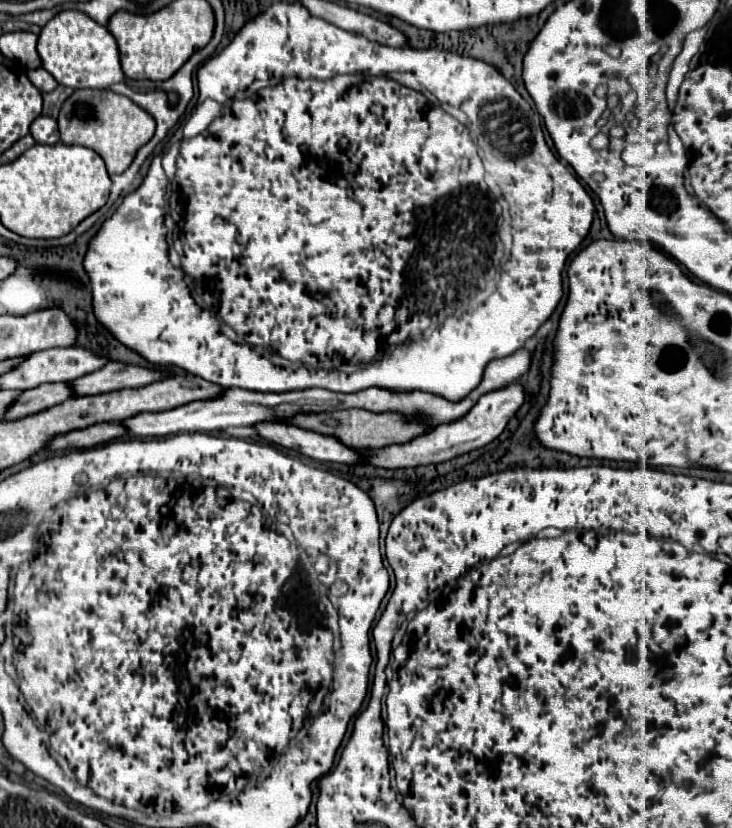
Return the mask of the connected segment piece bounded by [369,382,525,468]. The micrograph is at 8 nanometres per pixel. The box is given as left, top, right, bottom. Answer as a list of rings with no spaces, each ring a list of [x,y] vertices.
[[[513,382],[511,386],[487,392],[463,418],[437,426],[437,430],[433,430],[429,438],[417,438],[417,442],[409,442],[409,446],[385,446],[385,450],[369,450],[369,464],[381,468],[409,468],[409,466],[445,462],[465,452],[477,450],[495,440],[505,430],[507,422],[515,416],[515,412],[523,406],[523,402],[525,402],[525,386],[521,382]]]

